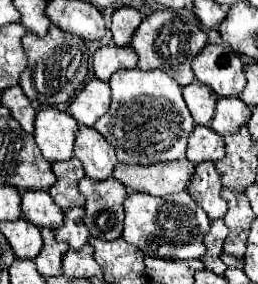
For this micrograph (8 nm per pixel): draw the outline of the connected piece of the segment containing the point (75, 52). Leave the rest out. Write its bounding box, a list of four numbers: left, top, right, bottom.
[19,25,89,107]

